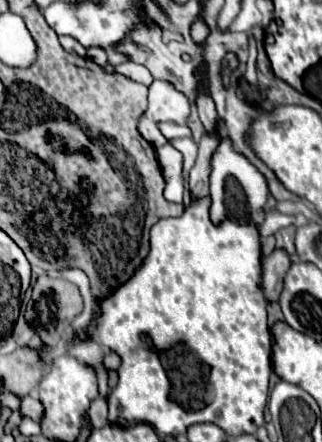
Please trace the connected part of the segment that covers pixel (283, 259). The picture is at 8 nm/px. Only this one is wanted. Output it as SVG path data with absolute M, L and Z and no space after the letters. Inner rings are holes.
M275 249L271 255L265 257L263 263L263 291L269 301L277 301L283 289L283 277L289 269L291 261L285 249Z

